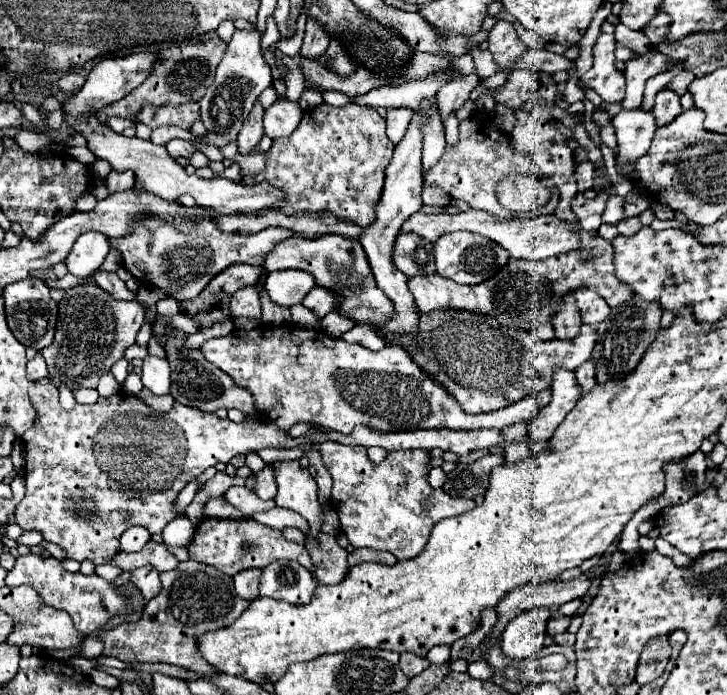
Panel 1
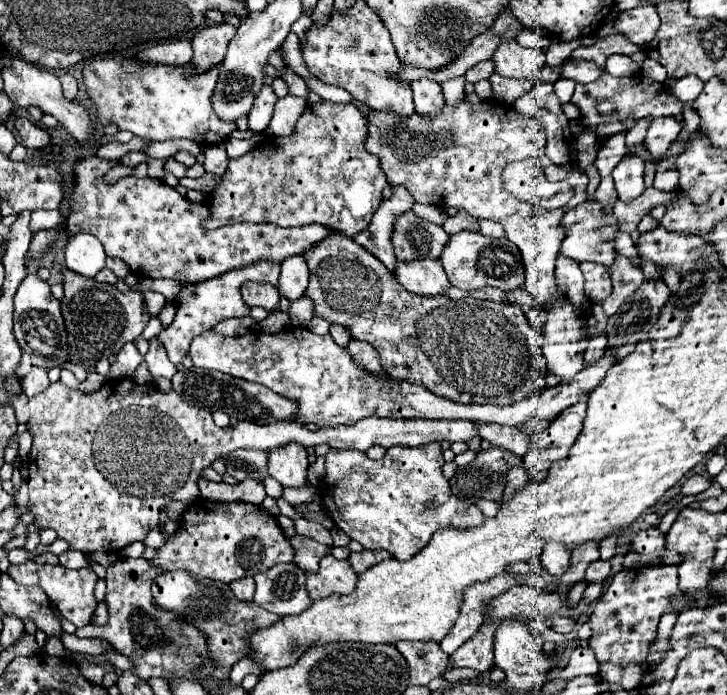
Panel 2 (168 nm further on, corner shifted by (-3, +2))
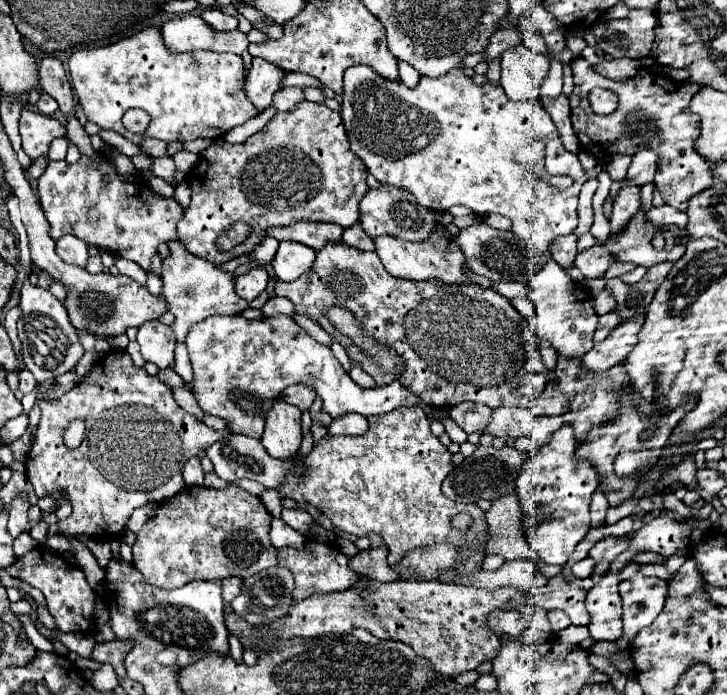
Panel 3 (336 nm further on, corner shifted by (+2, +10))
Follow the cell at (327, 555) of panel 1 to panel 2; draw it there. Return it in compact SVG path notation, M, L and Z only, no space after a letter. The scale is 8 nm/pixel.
M292 536L290 538L290 544L294 546L296 550L296 558L294 562L304 570L304 572L316 572L318 570L318 564L320 564L320 558L326 556L330 552L330 546L326 544L320 544L312 538L306 538L306 536Z

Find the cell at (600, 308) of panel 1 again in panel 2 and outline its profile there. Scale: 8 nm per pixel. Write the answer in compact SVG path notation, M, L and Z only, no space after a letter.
M582 262L580 268L582 268L584 278L586 278L586 296L594 304L604 302L612 292L608 268L604 264L596 264L596 262Z

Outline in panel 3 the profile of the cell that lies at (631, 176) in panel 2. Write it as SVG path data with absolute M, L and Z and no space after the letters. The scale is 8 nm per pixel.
M627 180L621 182L621 192L617 196L617 200L613 202L613 216L611 216L611 234L615 236L615 232L621 232L623 226L627 224L627 220L631 220L631 216L635 216L639 212L639 188L629 184Z

